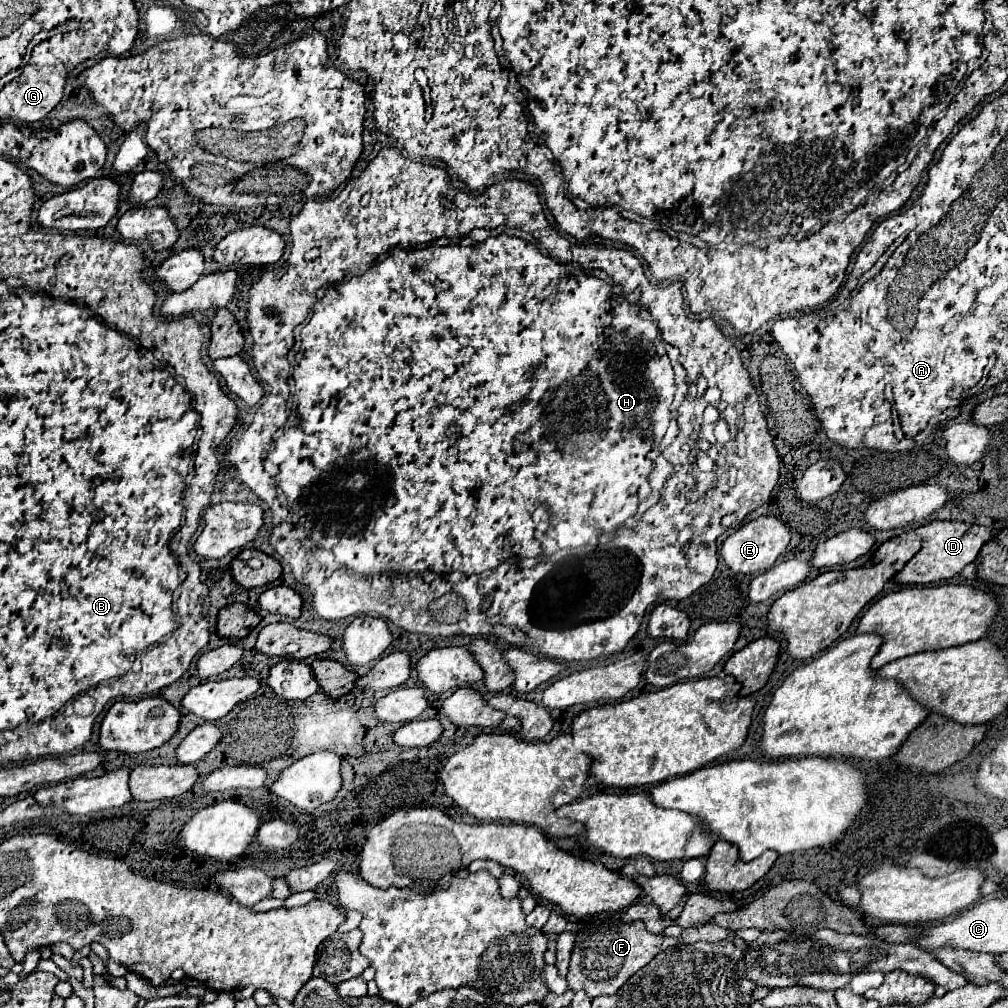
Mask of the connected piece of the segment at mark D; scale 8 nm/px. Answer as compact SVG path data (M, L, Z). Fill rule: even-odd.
M932 522L928 524L930 534L928 538L922 538L920 542L924 542L924 546L920 548L920 552L896 574L896 582L900 584L932 584L932 582L940 582L940 580L948 580L952 576L956 576L958 572L964 570L966 564L974 562L978 558L980 548L992 540L996 534L986 528L986 526L978 526L978 524L964 524L964 522Z

